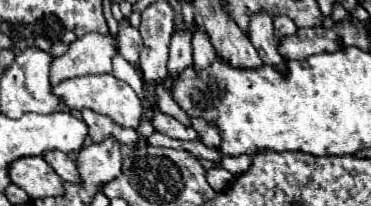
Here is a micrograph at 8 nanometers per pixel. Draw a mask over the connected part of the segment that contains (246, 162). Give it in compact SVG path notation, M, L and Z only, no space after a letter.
M242 154L237 157L223 157L218 167L225 168L233 175L239 176L245 173L252 163L252 157Z

